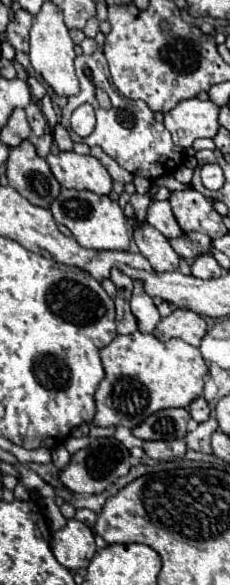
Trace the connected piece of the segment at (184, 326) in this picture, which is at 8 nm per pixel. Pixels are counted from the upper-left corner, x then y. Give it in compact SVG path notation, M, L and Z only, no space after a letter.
M174 309L172 315L164 317L156 329L154 335L160 341L168 341L172 337L178 337L194 347L200 347L200 341L206 335L206 321L202 315L190 311L190 309Z

